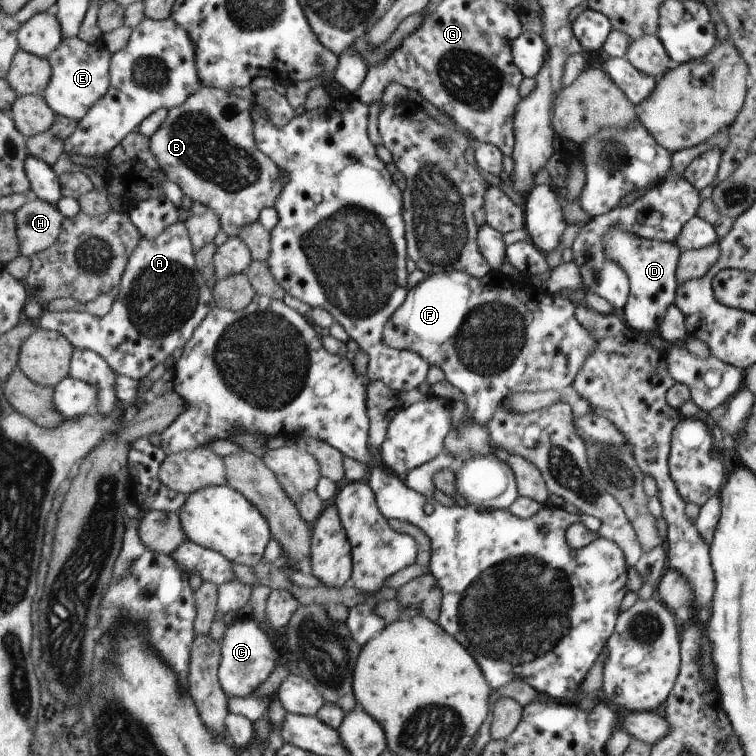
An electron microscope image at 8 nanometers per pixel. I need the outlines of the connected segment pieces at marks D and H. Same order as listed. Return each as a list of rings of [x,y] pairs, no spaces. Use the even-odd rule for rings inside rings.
[[[613,226],[602,238],[604,255],[615,261],[628,278],[628,295],[620,311],[623,321],[634,331],[655,334],[665,309],[673,302],[679,283],[675,271],[680,255],[677,245],[669,241],[656,241],[626,233]]]
[[[29,191],[27,196],[27,202],[15,214],[22,254],[32,258],[57,242],[66,217],[35,191]]]

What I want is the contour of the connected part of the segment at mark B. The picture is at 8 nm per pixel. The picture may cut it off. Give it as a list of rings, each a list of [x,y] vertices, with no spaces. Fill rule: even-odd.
[[[249,85],[226,91],[201,86],[187,97],[183,104],[168,109],[165,120],[150,136],[148,144],[166,179],[176,184],[182,194],[192,201],[200,202],[214,212],[218,218],[220,230],[228,237],[237,237],[241,228],[257,221],[259,212],[263,208],[273,206],[283,188],[277,180],[279,168],[259,149],[252,133],[251,114],[257,109],[261,109],[273,124],[279,125],[293,118],[291,106],[274,89],[255,90]]]

